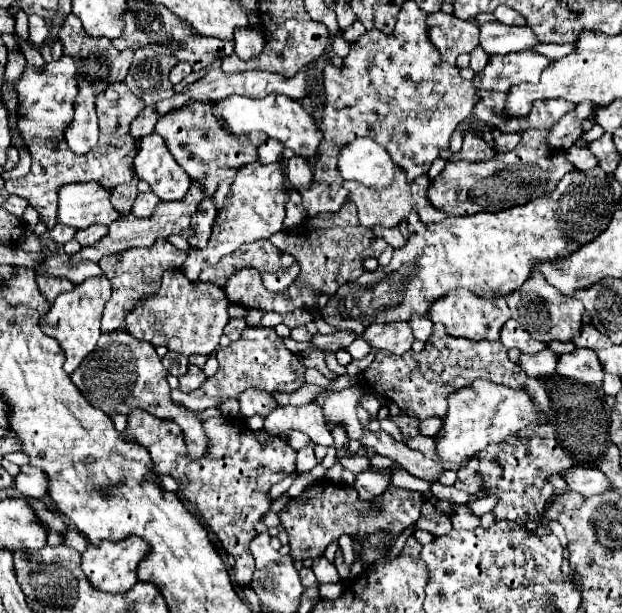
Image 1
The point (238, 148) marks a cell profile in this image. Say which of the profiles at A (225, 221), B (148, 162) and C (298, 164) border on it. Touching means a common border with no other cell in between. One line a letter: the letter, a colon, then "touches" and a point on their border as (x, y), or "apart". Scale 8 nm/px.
A: touches (239, 168)
B: touches (173, 156)
C: apart

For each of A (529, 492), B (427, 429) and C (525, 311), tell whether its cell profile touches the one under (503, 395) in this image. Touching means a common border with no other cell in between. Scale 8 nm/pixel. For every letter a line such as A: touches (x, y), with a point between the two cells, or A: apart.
A: touches (504, 439)
B: touches (440, 428)
C: apart

